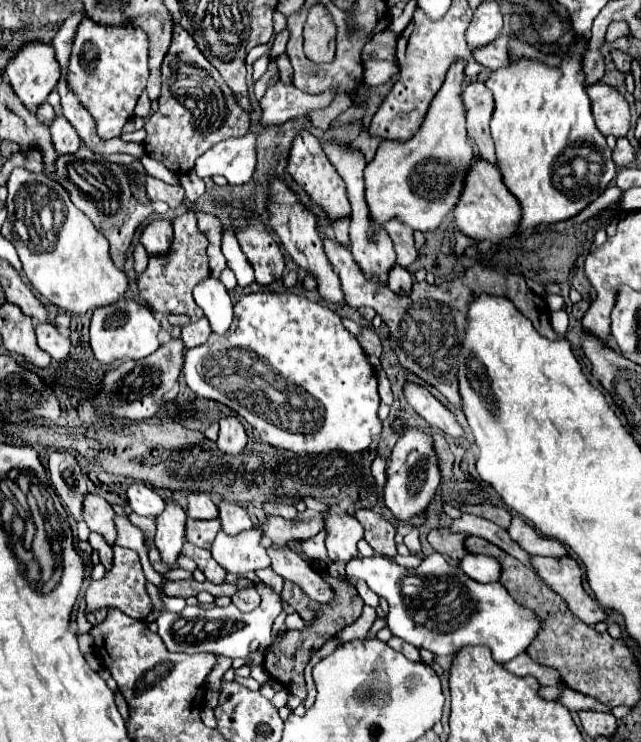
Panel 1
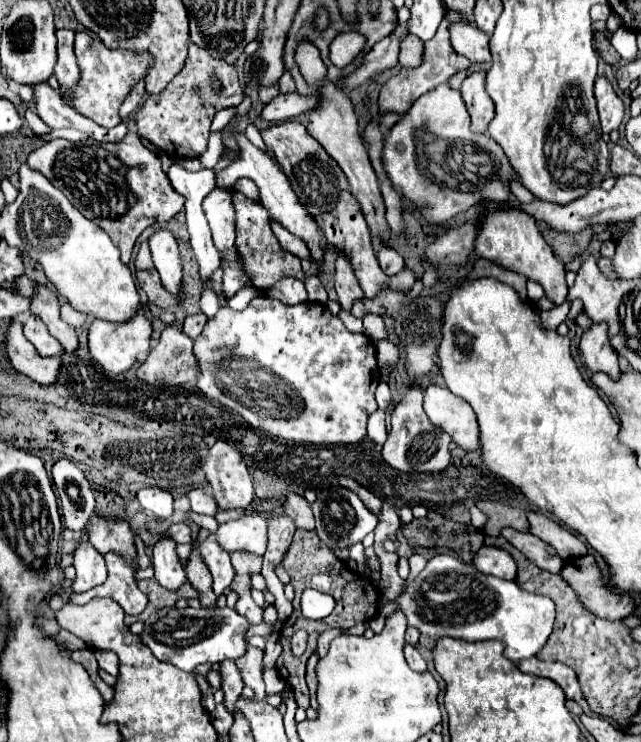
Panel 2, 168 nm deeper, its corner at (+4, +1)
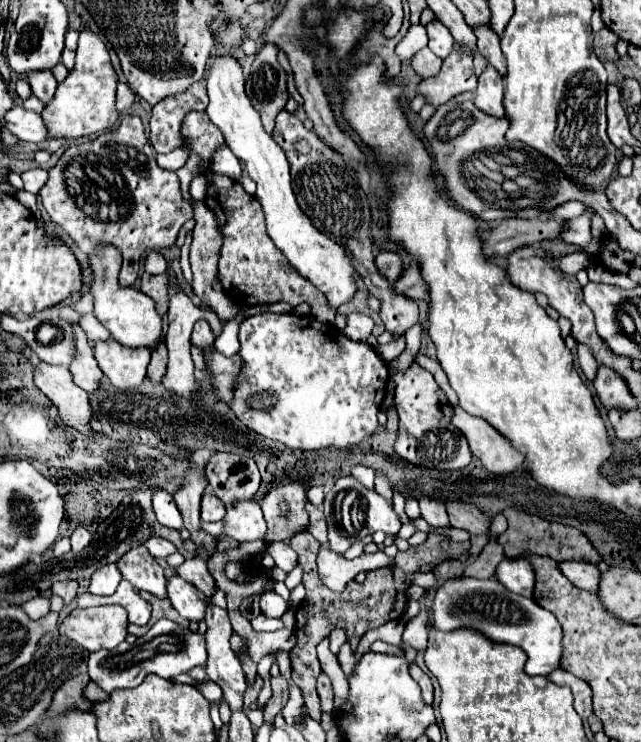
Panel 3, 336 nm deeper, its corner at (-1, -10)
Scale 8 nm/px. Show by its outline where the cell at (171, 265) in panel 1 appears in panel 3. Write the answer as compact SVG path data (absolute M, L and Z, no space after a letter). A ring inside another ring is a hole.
M144 273L142 275L142 293L146 293L148 297L154 299L156 303L156 311L160 315L166 315L168 311L168 295L166 295L166 274L160 275L148 275Z

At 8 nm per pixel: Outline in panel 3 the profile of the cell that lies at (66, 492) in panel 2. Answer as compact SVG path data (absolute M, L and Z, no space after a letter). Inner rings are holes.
M78 525L76 529L74 529L74 533L70 535L70 543L72 543L72 551L74 553L80 553L88 543L90 543L90 539L92 539L92 535L90 535L90 531L84 527L84 525Z

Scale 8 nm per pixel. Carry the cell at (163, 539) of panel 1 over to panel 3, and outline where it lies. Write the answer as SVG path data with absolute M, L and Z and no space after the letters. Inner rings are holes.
M178 575L168 577L166 583L168 599L172 607L190 621L202 621L204 619L204 595L188 581L180 579Z

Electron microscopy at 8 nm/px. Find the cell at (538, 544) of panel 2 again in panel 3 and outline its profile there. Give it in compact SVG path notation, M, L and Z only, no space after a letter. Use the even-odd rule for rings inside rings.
M560 561L558 567L560 567L562 575L568 577L568 581L574 583L576 587L592 591L592 593L596 591L600 571L592 563L584 563L584 561Z

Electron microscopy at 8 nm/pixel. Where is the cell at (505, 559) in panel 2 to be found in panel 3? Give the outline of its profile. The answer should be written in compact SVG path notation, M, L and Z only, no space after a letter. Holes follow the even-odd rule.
M504 559L496 567L496 579L512 593L532 597L534 589L534 571L528 561L520 559Z

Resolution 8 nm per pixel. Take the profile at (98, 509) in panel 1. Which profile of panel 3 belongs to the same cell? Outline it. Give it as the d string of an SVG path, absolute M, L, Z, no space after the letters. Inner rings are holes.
M144 545L132 547L132 551L126 551L122 559L116 563L120 575L130 581L138 591L150 591L156 597L166 597L166 577L162 567L158 565L148 551L144 551Z

